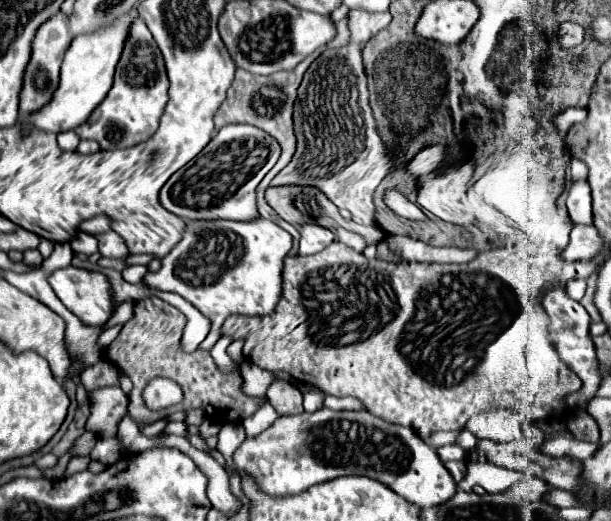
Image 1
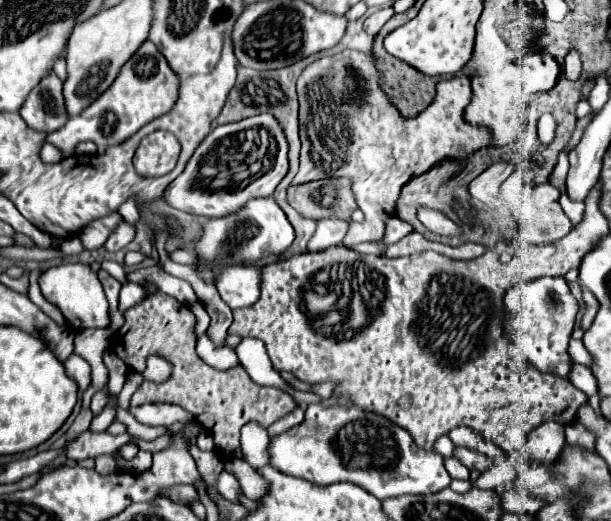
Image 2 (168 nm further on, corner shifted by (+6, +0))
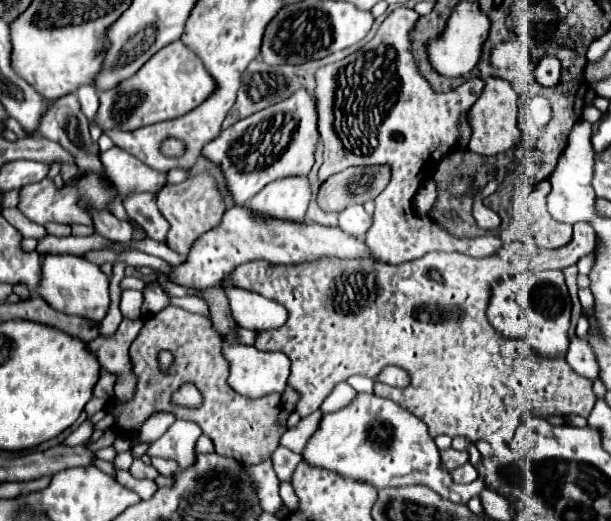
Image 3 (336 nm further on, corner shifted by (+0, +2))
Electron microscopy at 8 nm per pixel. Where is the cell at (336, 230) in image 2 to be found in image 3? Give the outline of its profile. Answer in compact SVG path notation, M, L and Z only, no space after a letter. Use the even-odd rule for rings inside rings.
M352 204L344 212L340 212L338 226L342 226L342 230L354 234L356 238L364 238L368 228L372 226L372 216L364 210L362 204Z

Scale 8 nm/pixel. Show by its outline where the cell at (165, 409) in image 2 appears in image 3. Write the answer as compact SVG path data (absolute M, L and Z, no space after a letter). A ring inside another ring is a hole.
M154 414L154 418L148 418L148 420L144 422L144 426L142 426L140 434L138 434L138 442L150 444L150 442L158 440L158 438L170 428L170 424L172 424L174 420L176 420L176 418L174 418L172 414Z

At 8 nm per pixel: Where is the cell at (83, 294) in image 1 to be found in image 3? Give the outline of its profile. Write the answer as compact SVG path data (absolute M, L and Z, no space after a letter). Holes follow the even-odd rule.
M44 254L42 262L42 286L38 286L38 294L56 310L64 314L84 316L96 322L102 322L102 318L108 312L110 296L108 296L108 276L102 274L102 270L86 260L84 256L76 254Z

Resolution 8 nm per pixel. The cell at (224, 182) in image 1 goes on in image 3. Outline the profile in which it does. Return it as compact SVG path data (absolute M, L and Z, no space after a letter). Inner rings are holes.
M300 88L290 98L272 104L222 130L218 138L204 146L202 154L214 164L222 166L228 190L234 196L236 204L246 204L266 184L278 180L280 176L298 176L310 172L320 138L316 122L318 112L314 94Z

